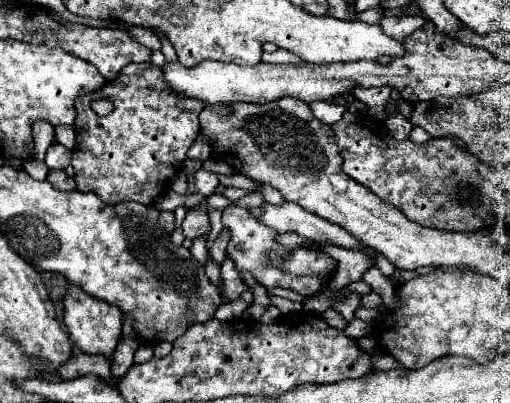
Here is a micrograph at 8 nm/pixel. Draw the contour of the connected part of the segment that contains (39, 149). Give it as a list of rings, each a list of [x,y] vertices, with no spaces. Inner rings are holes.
[[[36,122],[32,128],[32,136],[34,136],[34,158],[42,162],[46,150],[54,142],[54,128],[48,122]]]

